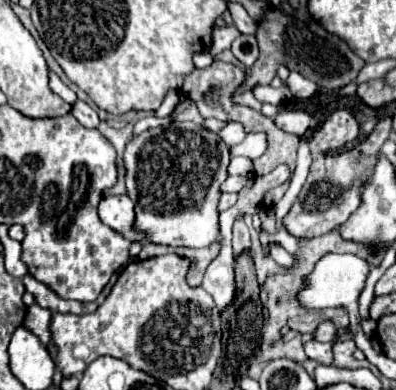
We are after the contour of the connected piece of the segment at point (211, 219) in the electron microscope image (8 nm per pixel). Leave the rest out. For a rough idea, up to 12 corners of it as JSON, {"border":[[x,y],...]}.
{"border":[[173,122],[123,156],[149,242],[219,240],[229,148]]}

